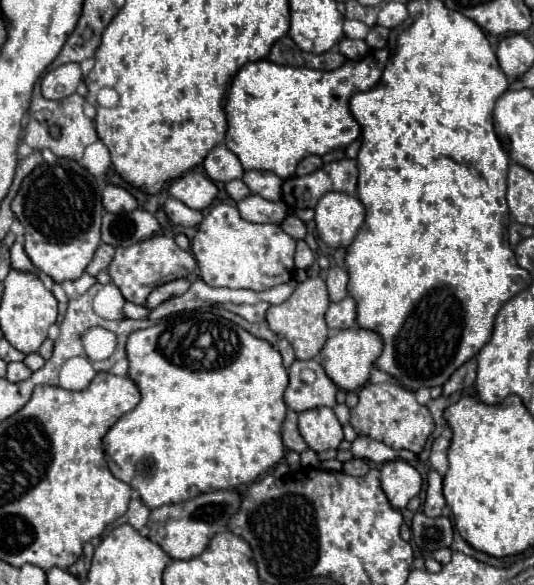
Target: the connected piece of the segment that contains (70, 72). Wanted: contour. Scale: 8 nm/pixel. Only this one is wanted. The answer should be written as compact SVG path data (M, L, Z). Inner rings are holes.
M66 63L48 71L42 79L42 95L46 99L64 99L76 93L78 83L82 81L82 71L78 63Z

